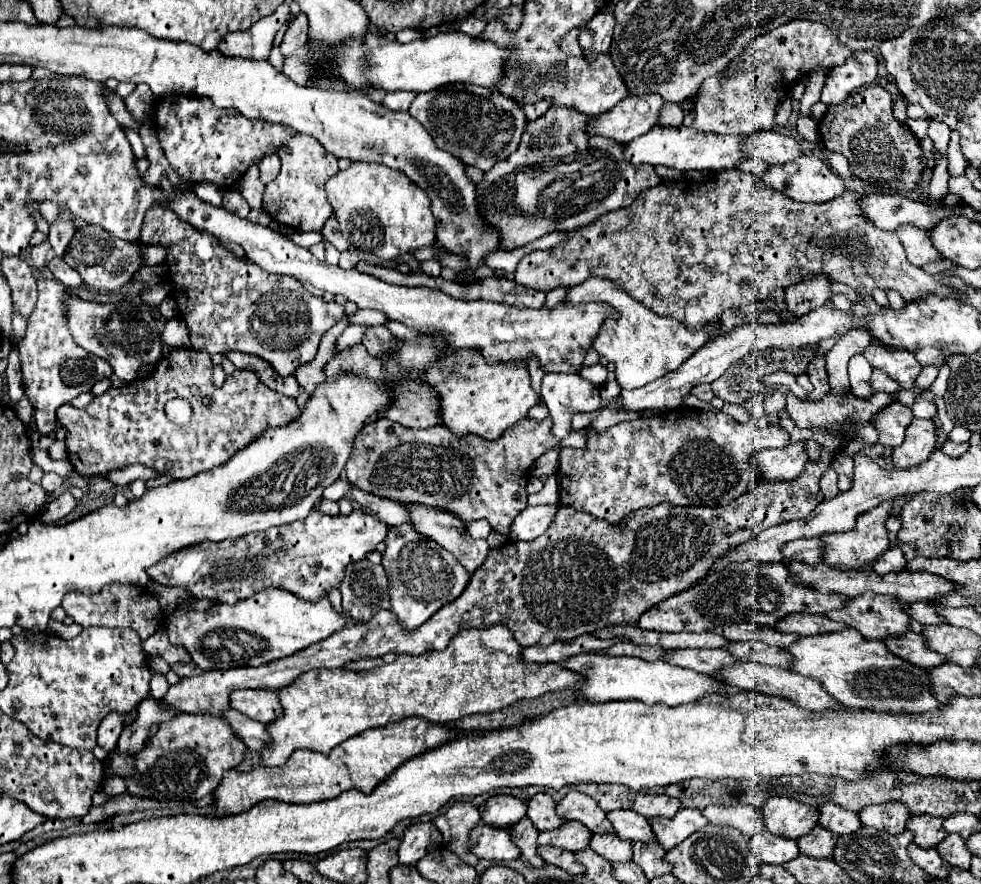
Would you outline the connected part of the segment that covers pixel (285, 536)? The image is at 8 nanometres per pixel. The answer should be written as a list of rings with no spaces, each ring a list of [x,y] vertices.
[[[313,508],[309,516],[301,522],[269,528],[265,532],[253,532],[239,540],[203,542],[201,546],[191,546],[189,550],[181,550],[173,556],[161,559],[157,564],[149,567],[147,573],[159,584],[171,587],[181,586],[197,598],[209,598],[209,600],[227,602],[227,604],[245,600],[265,588],[283,588],[293,594],[299,594],[299,598],[309,600],[309,598],[317,598],[317,594],[327,594],[331,588],[339,586],[345,566],[373,552],[377,544],[387,538],[387,532],[389,532],[389,524],[381,522],[377,516],[367,514],[365,510],[353,510],[347,516],[343,514],[325,516],[317,508]]]

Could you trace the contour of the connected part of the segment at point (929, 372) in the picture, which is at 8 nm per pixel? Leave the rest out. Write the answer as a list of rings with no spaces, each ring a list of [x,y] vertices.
[[[929,366],[929,368],[923,368],[921,370],[921,374],[917,376],[917,382],[915,382],[915,390],[923,390],[923,388],[929,388],[933,382],[935,382],[935,378],[937,378],[937,368],[935,366]]]

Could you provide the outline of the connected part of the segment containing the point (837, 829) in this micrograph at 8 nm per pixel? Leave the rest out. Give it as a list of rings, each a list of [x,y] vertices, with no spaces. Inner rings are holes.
[[[823,804],[821,810],[819,810],[819,824],[833,832],[835,836],[841,836],[841,834],[851,834],[855,830],[861,828],[861,820],[855,812],[851,810],[845,810],[837,804]]]

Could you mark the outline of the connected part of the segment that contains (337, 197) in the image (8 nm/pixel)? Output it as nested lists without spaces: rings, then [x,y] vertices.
[[[353,162],[347,170],[339,170],[335,176],[327,180],[325,192],[333,206],[335,218],[339,220],[341,234],[349,242],[349,248],[353,250],[371,252],[379,256],[381,260],[391,260],[397,254],[403,254],[407,250],[431,246],[435,240],[435,216],[429,210],[429,204],[431,204],[429,196],[399,170],[381,166],[375,162]]]

